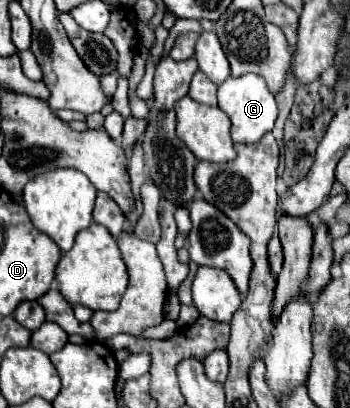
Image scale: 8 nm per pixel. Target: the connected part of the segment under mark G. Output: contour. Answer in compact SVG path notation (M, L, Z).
M246 74L240 78L228 76L226 82L222 86L218 86L218 108L222 112L226 112L226 116L232 122L232 140L250 144L250 142L258 142L266 132L270 132L274 128L274 122L278 118L278 106L274 96L270 94L270 90L266 88L266 82L262 80L262 76L256 74Z

